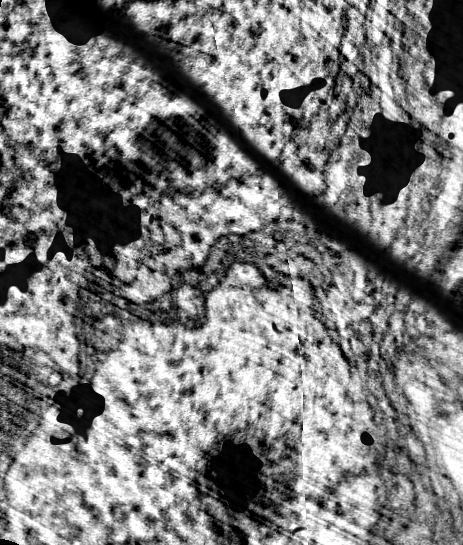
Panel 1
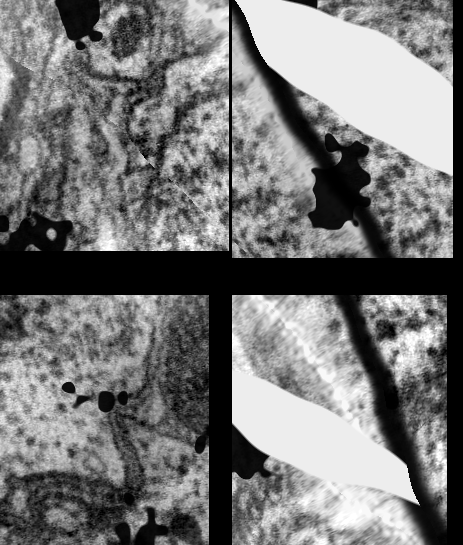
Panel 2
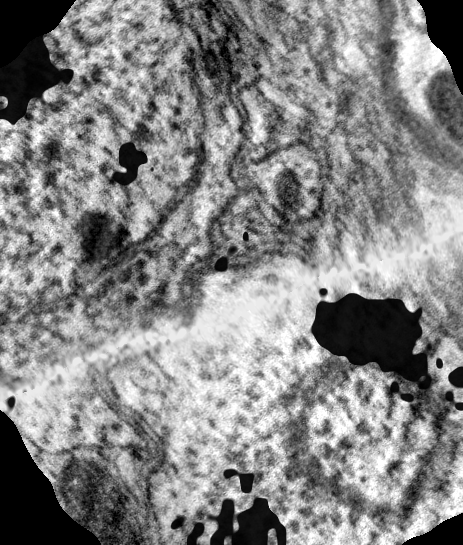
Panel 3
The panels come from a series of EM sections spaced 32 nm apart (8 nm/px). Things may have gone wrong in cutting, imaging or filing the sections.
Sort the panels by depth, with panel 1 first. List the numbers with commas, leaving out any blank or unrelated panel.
1, 2, 3

